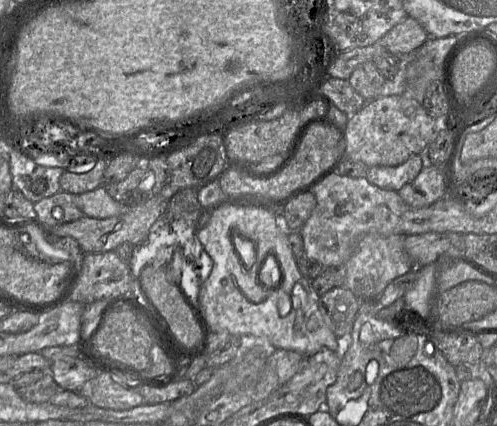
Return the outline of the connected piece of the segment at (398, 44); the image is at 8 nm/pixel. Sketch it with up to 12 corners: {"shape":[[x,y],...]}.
{"shape":[[408,16],[374,44],[395,55],[417,50],[424,27]]}

